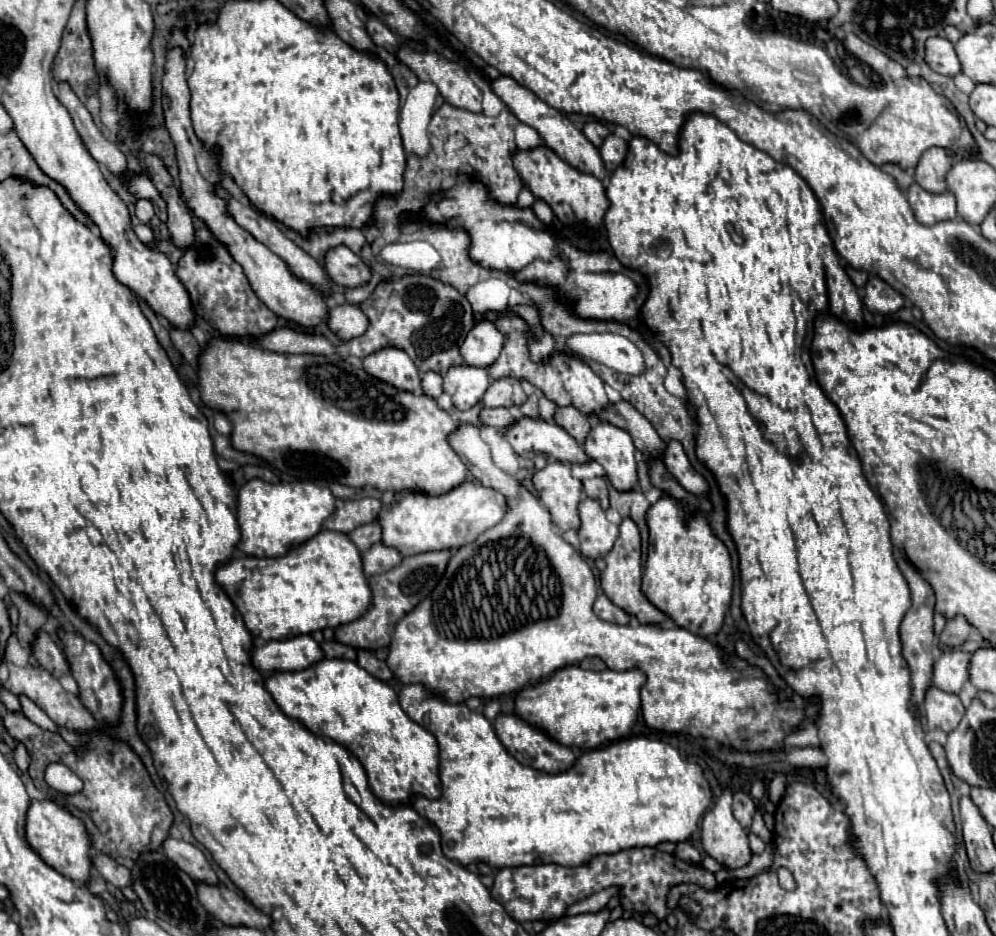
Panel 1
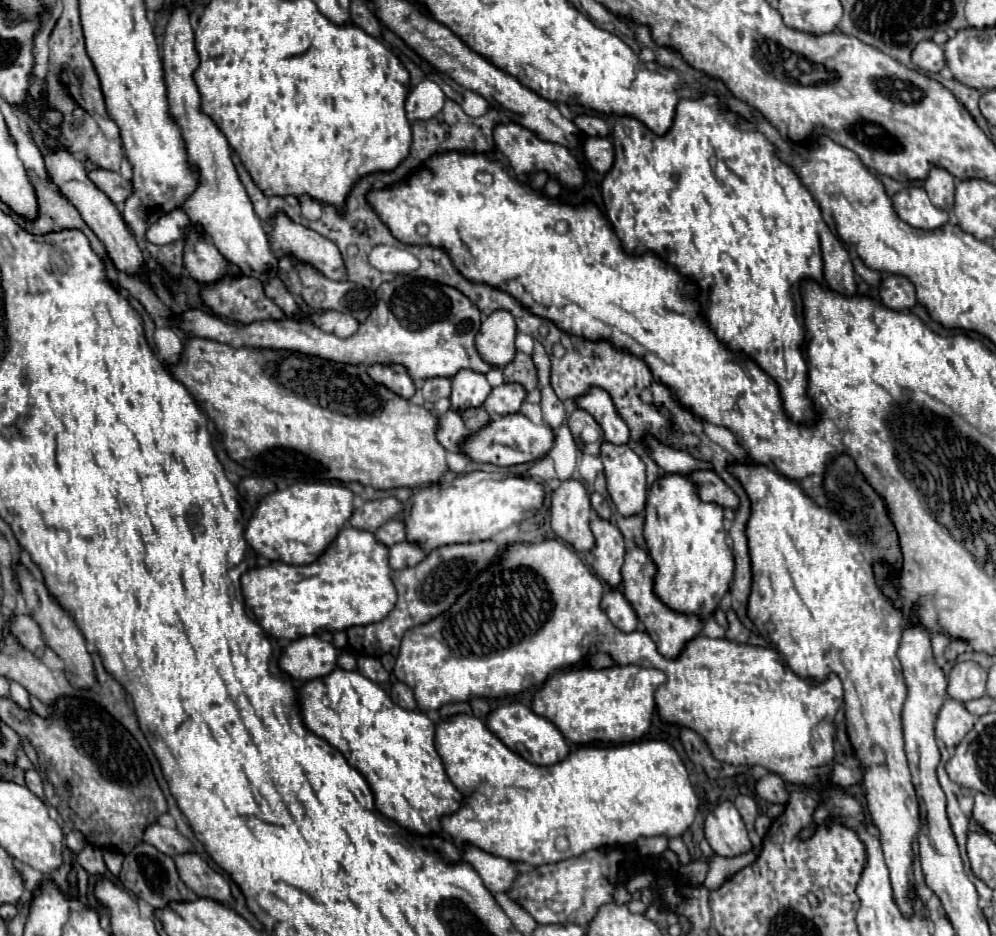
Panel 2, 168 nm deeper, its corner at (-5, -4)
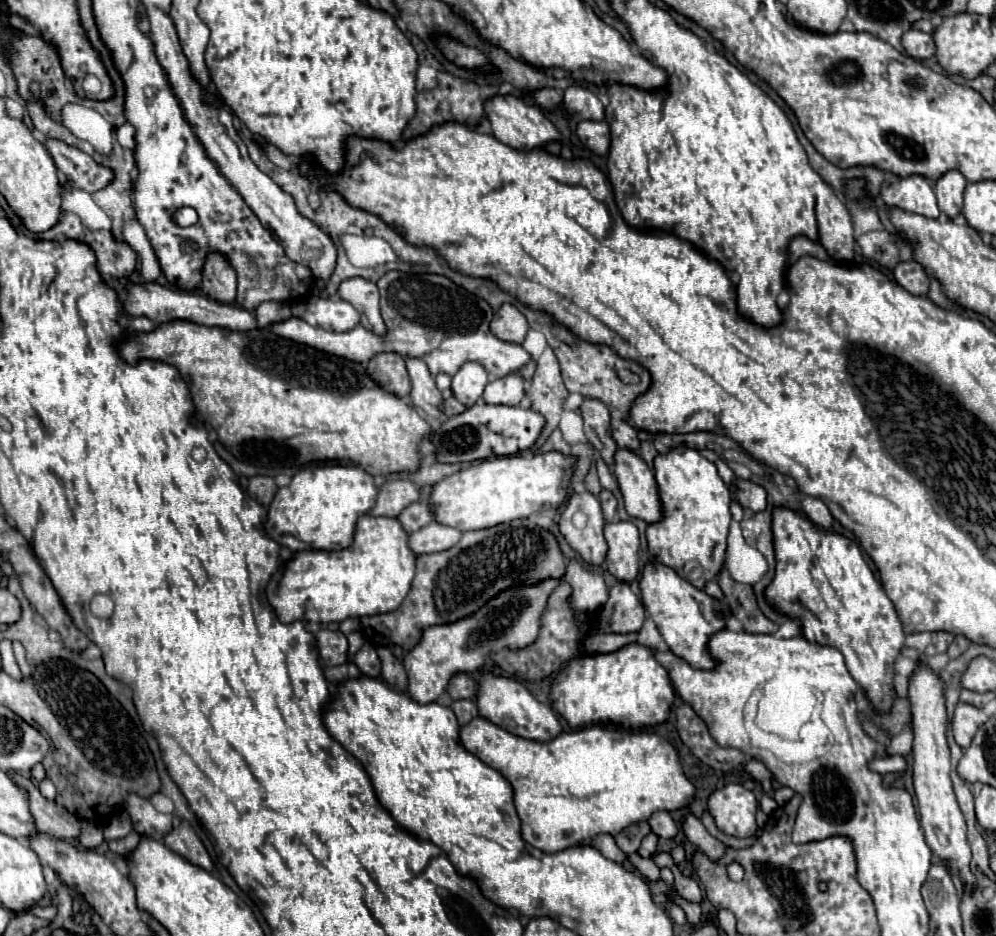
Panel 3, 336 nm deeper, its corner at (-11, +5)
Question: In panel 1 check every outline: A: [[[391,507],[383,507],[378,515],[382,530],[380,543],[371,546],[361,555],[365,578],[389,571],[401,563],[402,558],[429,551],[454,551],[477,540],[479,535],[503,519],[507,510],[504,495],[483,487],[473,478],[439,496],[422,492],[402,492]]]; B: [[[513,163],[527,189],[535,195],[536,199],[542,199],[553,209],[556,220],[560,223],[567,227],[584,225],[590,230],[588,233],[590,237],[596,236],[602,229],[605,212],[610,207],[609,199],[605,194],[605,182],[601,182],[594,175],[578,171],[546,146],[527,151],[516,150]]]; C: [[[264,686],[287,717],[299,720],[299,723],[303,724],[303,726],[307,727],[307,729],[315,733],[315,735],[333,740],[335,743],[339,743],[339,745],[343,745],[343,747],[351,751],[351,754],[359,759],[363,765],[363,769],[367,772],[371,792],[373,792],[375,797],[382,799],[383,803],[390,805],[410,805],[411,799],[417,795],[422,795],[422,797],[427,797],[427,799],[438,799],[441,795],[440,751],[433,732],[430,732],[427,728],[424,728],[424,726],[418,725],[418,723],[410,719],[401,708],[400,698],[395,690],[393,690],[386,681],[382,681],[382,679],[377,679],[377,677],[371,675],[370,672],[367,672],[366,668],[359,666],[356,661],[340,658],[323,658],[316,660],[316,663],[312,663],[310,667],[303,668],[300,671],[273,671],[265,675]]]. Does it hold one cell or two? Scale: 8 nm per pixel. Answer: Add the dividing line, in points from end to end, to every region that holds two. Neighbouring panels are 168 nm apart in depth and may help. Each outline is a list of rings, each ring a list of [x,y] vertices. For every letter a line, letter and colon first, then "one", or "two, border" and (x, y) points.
A: two, border (380, 543), (391, 546), (402, 557)
B: one
C: one

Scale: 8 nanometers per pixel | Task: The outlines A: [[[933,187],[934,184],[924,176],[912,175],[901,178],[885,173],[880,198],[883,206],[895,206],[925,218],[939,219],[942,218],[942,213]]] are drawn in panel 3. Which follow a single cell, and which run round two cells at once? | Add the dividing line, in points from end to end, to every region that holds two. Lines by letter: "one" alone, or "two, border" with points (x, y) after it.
A: one

